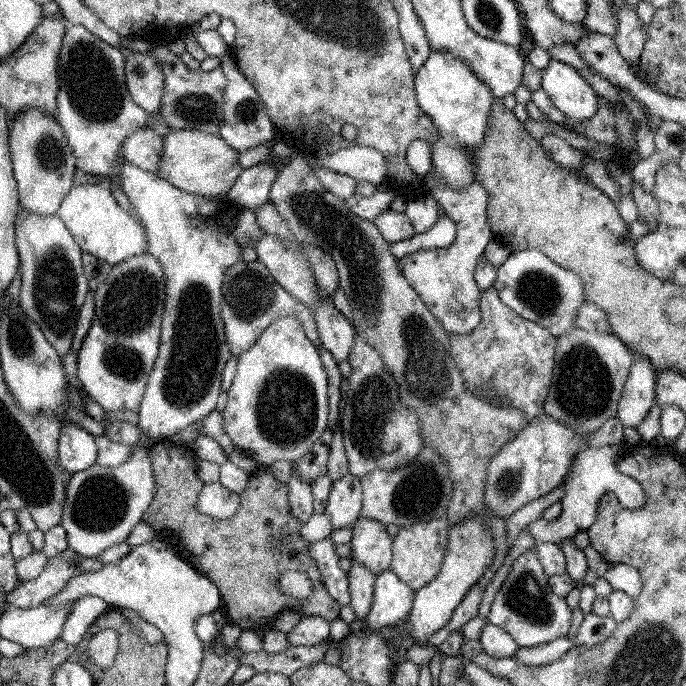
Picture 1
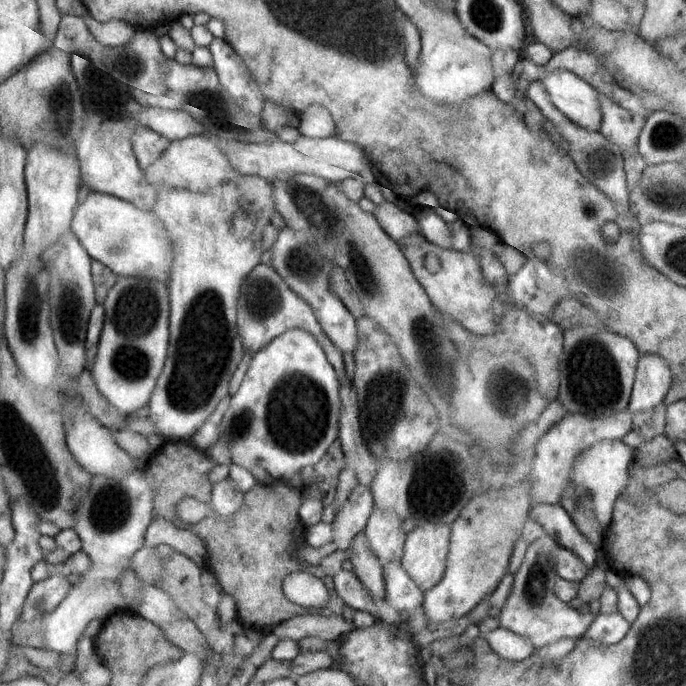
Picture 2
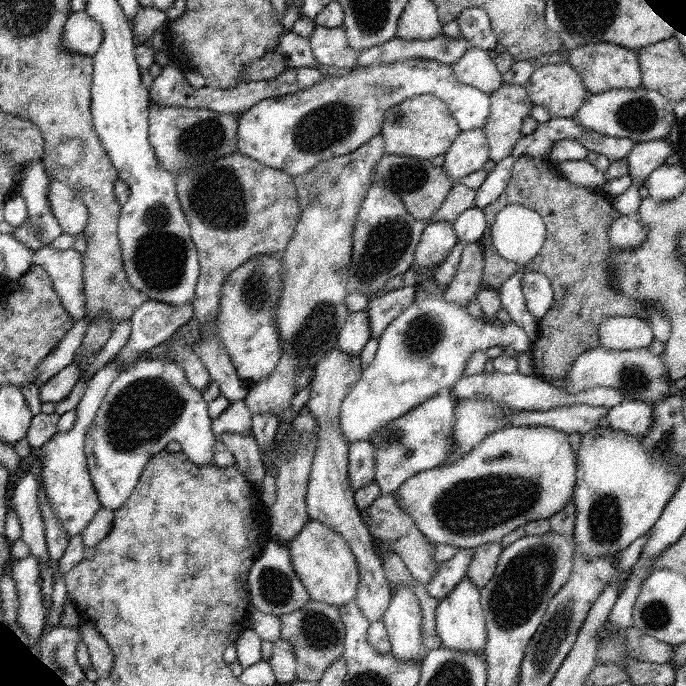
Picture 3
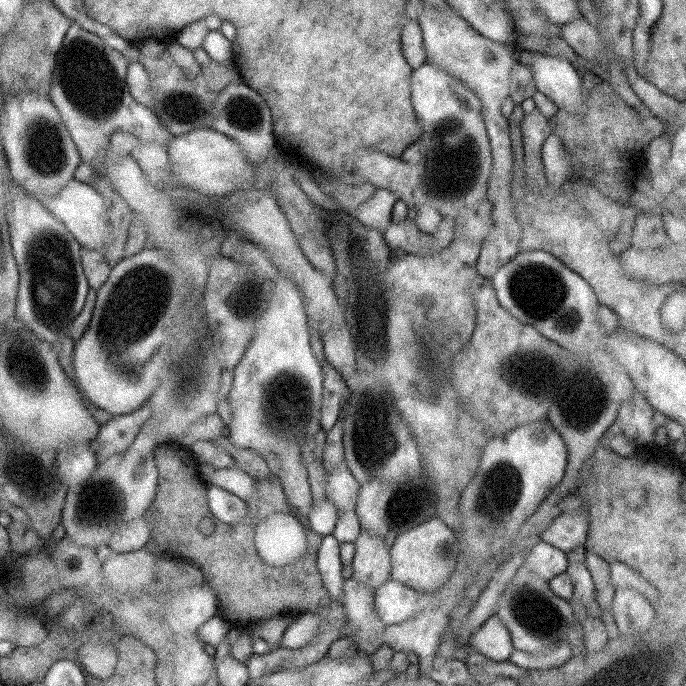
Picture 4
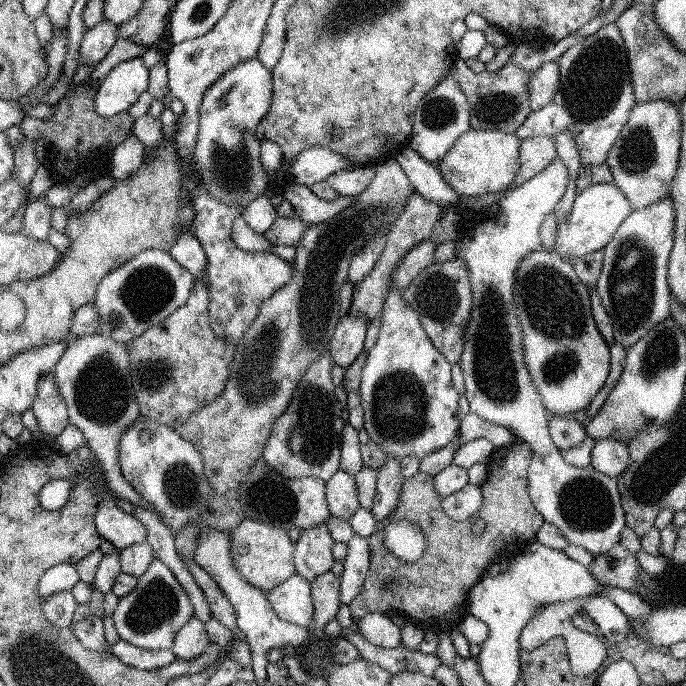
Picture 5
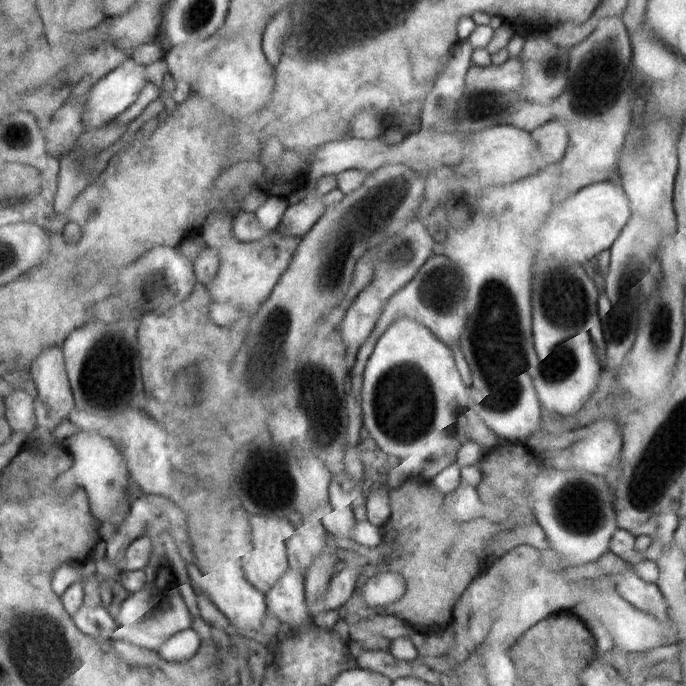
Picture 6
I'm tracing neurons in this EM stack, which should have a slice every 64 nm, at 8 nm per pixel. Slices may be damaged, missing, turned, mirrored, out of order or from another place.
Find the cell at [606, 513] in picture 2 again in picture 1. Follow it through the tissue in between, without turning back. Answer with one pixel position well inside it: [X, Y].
[594, 472]

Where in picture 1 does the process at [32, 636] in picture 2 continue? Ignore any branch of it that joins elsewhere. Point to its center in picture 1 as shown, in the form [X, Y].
[32, 593]

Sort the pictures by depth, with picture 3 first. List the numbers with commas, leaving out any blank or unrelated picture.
3, 4, 5, 1, 6, 2

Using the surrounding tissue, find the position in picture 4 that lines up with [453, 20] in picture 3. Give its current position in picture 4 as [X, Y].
[466, 661]

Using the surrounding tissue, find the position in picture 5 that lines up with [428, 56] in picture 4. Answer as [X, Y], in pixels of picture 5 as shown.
[257, 56]

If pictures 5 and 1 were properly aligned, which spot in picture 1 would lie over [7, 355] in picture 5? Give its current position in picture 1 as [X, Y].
[678, 355]

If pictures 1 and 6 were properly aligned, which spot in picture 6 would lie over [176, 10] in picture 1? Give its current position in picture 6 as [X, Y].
[515, 5]

